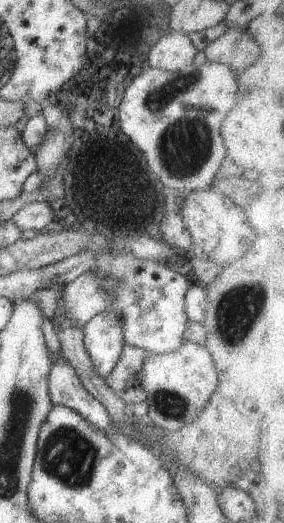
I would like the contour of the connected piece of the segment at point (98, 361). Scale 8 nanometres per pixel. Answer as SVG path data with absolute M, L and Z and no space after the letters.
M102 311L101 313L96 314L96 316L93 316L83 326L83 334L84 346L92 359L96 372L106 379L110 376L126 345L123 328L121 327L121 320L118 316L113 315L108 311Z

